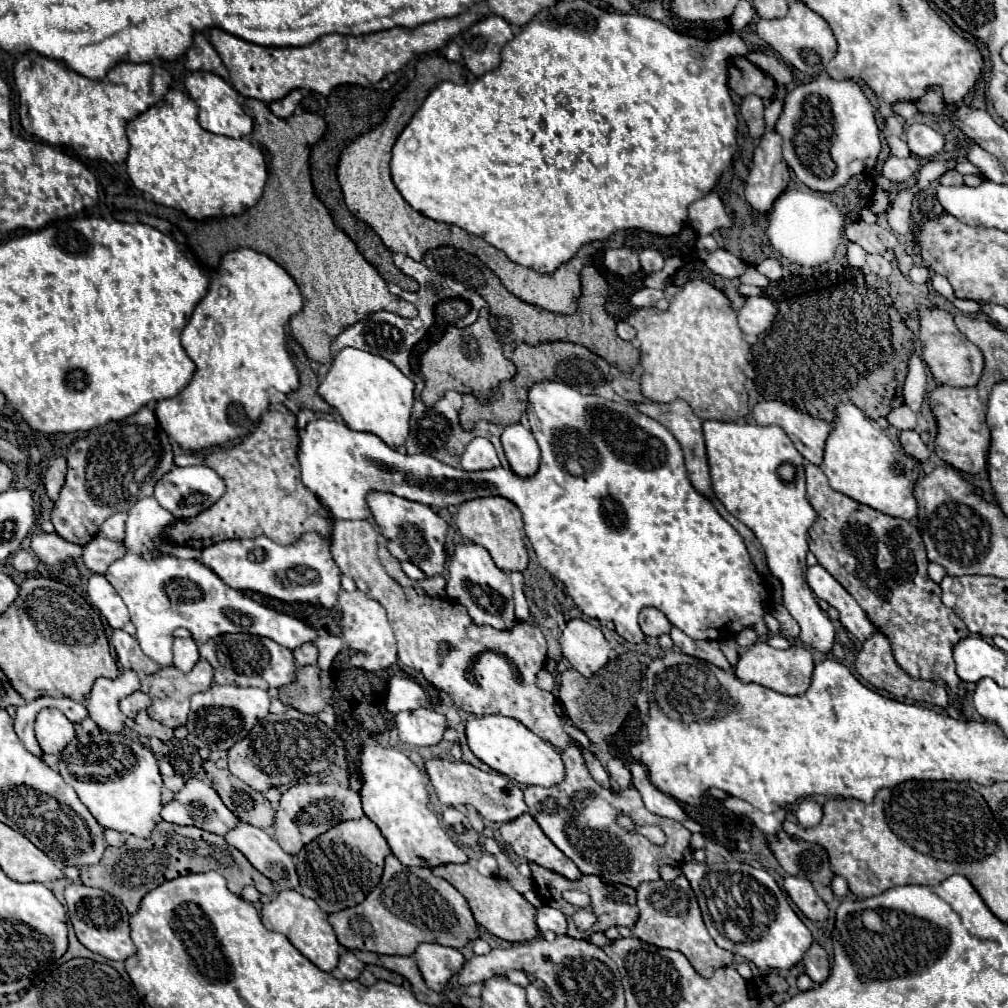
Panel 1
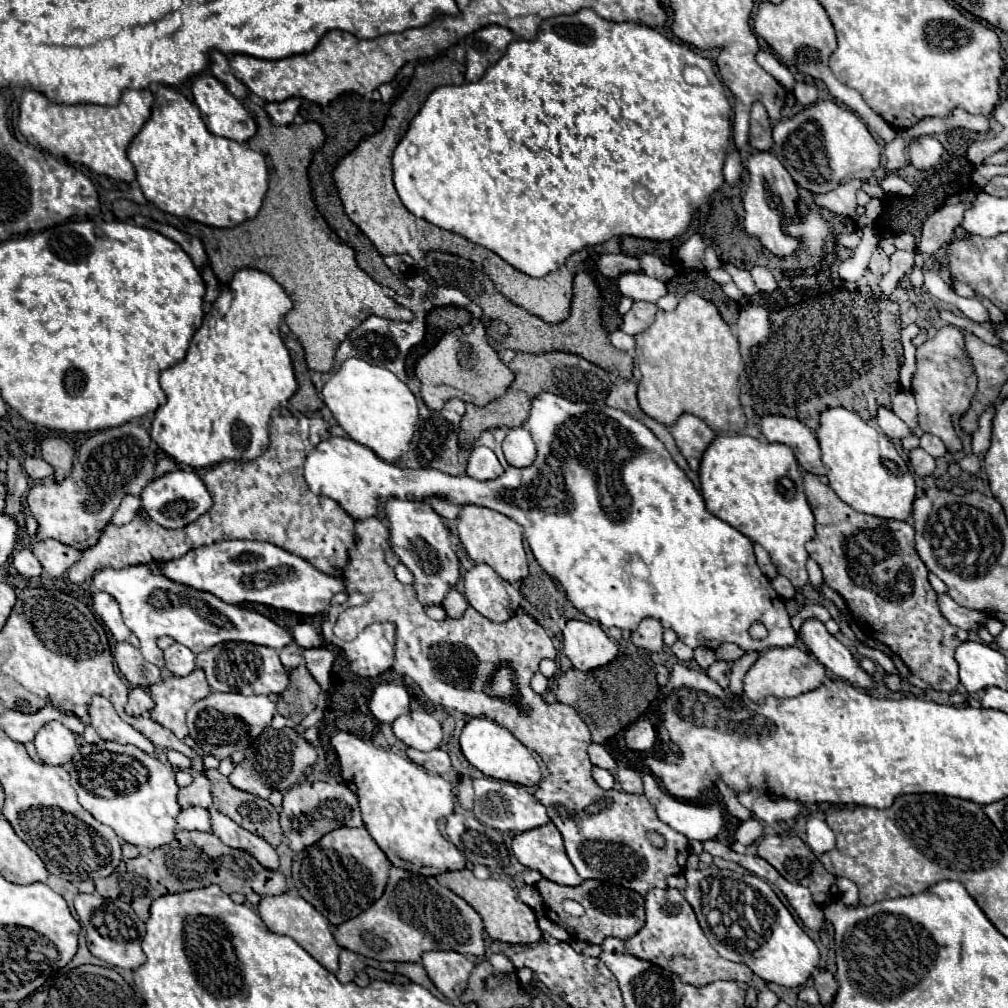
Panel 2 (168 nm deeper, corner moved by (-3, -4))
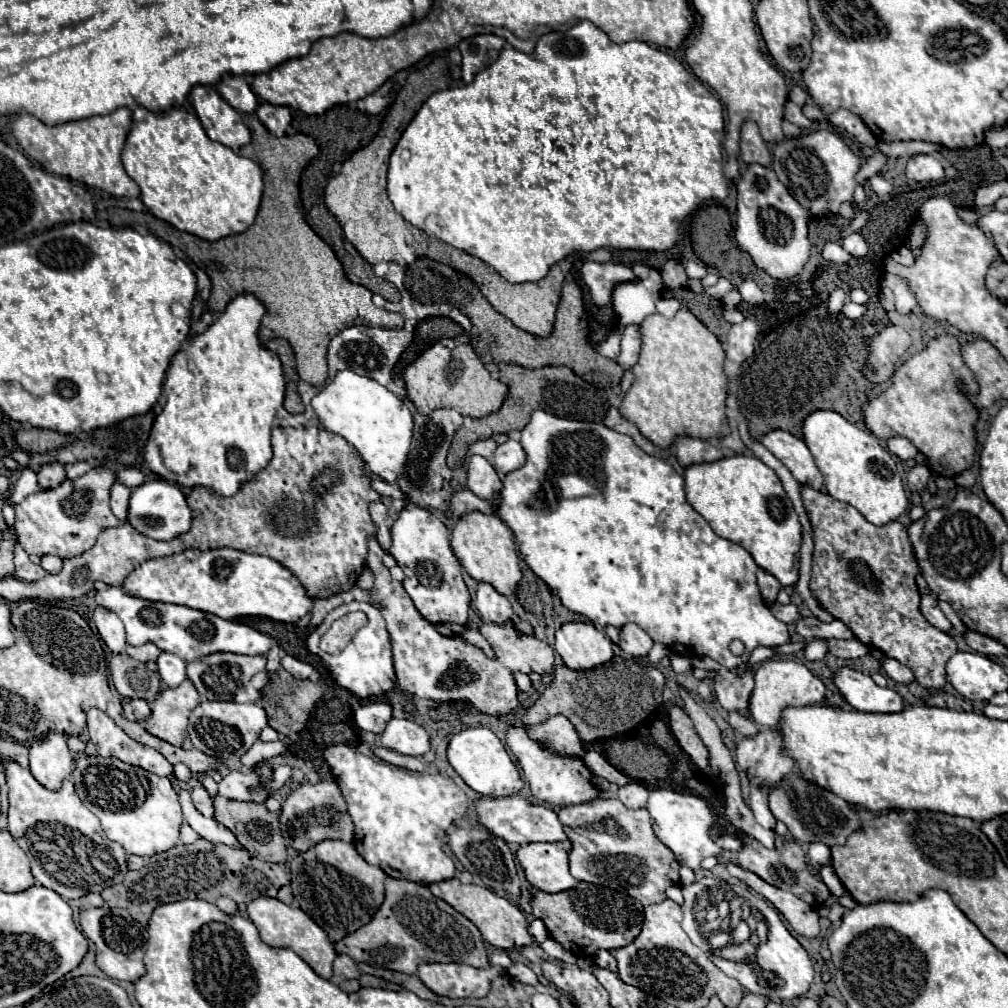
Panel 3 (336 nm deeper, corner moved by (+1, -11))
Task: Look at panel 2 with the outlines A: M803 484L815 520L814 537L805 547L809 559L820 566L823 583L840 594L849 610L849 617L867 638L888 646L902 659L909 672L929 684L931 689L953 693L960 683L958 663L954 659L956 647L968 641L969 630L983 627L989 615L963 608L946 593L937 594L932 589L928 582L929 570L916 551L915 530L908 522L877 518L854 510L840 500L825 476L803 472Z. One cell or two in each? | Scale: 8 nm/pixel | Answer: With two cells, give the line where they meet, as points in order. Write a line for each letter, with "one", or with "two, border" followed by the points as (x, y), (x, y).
A: two, border (937, 594), (936, 603), (939, 612), (948, 621), (967, 631)

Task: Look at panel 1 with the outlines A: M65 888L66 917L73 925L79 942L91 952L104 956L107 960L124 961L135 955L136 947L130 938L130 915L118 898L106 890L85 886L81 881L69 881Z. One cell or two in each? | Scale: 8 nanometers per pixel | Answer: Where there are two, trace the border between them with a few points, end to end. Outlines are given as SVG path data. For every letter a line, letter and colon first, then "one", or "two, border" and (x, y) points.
A: one

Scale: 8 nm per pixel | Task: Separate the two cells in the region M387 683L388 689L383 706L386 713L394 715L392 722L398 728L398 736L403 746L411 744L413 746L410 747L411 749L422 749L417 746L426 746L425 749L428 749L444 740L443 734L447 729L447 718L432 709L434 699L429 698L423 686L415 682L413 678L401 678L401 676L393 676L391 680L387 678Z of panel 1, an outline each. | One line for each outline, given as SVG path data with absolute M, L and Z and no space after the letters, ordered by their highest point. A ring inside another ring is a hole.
M393 676L391 680L387 678L387 683L388 689L383 703L386 713L396 715L398 712L419 708L432 709L434 699L431 700L423 686L413 678Z
M419 708L418 710L398 712L392 720L399 731L399 739L403 746L411 744L411 749L425 749L439 744L447 729L447 718L434 709Z

